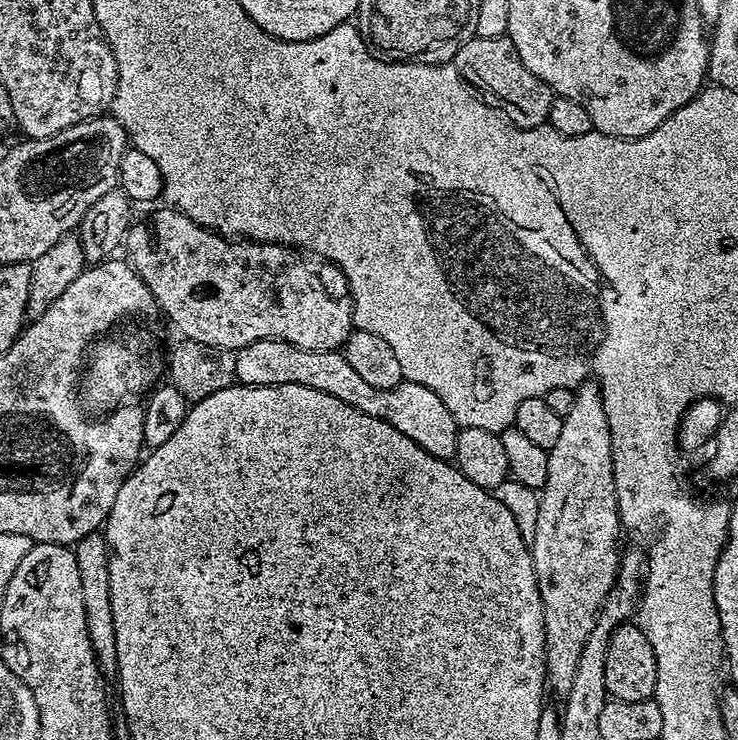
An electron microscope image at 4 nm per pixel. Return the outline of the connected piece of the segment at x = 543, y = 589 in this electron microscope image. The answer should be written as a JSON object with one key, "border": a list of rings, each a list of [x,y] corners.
{"border":[[[595,379],[585,380],[575,389],[575,393],[570,414],[563,416],[562,435],[558,442],[554,442],[554,446],[548,449],[550,471],[546,473],[546,482],[540,492],[538,530],[534,534],[534,542],[530,545],[544,611],[546,680],[551,687],[553,684],[560,690],[567,690],[572,685],[578,658],[582,658],[582,650],[594,630],[596,618],[608,595],[617,587],[618,573],[621,571],[620,556],[616,553],[616,539],[620,532],[622,533],[622,525],[616,505],[608,412],[604,409],[600,385]]]}

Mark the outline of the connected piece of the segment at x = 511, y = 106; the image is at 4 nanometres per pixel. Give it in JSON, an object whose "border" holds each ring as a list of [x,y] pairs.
{"border":[[[505,34],[498,38],[473,36],[458,50],[454,63],[460,77],[471,88],[476,89],[480,99],[485,100],[501,116],[506,117],[509,124],[517,128],[537,128],[547,121],[554,93],[546,86],[546,82],[542,82],[534,74],[530,74],[530,70],[526,70],[526,64],[522,62],[522,58],[518,58],[518,50],[514,50],[514,42],[508,35]]]}

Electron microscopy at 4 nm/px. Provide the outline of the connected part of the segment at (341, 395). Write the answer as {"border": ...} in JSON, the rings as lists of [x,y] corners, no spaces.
{"border":[[[285,340],[250,342],[236,352],[236,378],[241,385],[249,388],[297,384],[322,390],[326,394],[334,394],[334,398],[362,410],[362,414],[370,414],[374,418],[390,422],[394,430],[402,430],[406,438],[418,442],[418,446],[422,446],[426,454],[434,454],[434,458],[439,460],[451,461],[458,450],[458,434],[461,427],[456,423],[454,414],[446,410],[446,402],[442,402],[442,398],[438,398],[434,390],[421,384],[407,382],[396,384],[390,389],[375,389],[350,366],[340,350],[302,350]]]}

